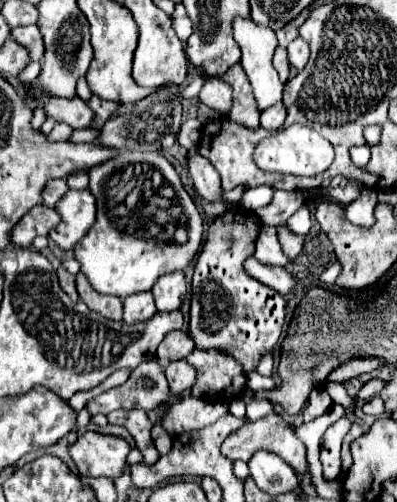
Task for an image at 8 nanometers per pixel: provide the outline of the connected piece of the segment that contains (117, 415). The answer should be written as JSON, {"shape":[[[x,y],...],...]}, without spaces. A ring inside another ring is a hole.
{"shape":[[[114,410],[108,414],[110,424],[122,424],[132,434],[136,448],[142,454],[142,464],[152,466],[160,458],[154,440],[152,440],[152,422],[148,420],[148,414],[144,410]]]}

